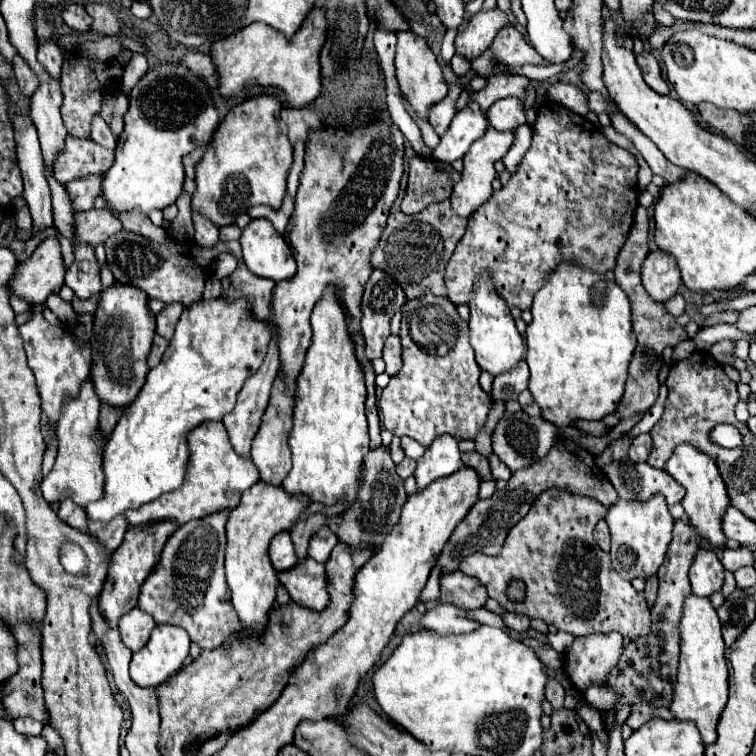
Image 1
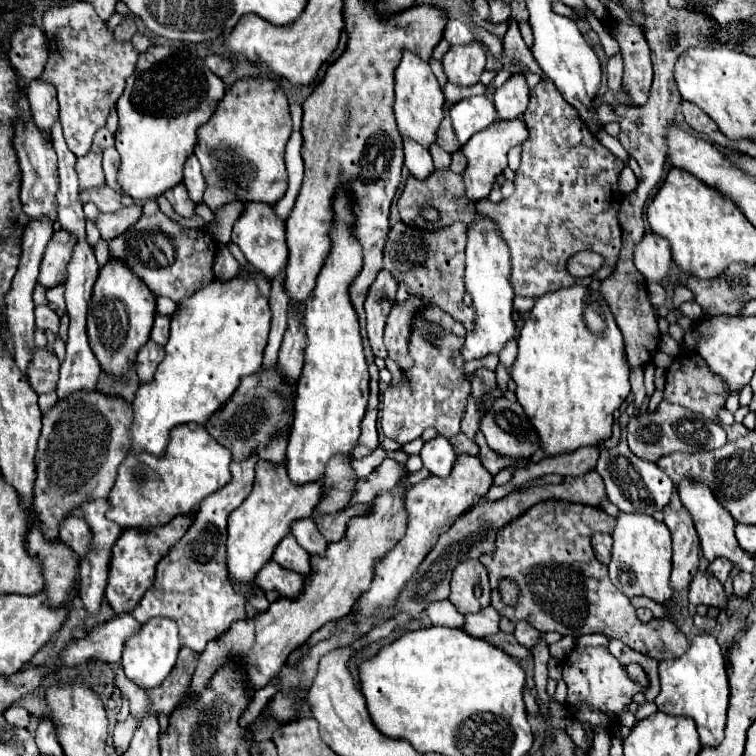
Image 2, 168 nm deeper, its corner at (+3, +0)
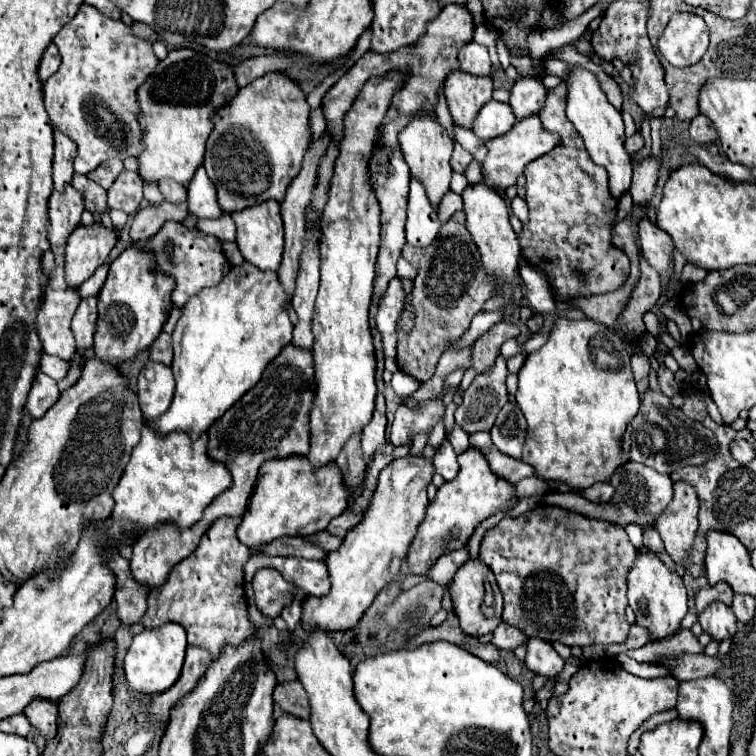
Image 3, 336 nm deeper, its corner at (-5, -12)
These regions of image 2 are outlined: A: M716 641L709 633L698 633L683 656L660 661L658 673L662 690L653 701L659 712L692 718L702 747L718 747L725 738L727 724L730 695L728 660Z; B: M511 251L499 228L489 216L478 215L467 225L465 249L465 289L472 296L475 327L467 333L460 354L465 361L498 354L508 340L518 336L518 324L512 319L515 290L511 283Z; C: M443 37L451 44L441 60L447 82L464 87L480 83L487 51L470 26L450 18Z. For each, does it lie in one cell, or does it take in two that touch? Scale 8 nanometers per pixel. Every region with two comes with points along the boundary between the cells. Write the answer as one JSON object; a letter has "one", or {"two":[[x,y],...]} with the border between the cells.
{"A":"one","B":"one","C":{"two":[[478,40],[466,44],[451,45]]}}

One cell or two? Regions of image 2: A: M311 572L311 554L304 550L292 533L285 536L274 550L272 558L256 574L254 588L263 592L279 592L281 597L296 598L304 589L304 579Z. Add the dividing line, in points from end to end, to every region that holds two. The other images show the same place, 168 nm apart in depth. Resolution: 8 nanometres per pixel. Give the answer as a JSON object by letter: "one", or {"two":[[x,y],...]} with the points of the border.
{"A":{"two":[[270,559],[273,559],[282,567],[305,576]]}}

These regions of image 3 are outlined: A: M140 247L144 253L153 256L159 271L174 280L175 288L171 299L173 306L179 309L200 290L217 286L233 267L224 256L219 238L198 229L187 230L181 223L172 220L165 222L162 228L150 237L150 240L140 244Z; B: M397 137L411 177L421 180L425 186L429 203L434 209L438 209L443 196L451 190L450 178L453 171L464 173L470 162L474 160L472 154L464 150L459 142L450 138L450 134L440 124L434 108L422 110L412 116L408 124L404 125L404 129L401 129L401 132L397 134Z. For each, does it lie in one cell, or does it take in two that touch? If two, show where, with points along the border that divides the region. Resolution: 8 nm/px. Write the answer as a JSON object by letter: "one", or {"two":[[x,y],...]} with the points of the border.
{"A":"one","B":{"two":[[455,141],[449,158],[449,164],[453,170]]}}

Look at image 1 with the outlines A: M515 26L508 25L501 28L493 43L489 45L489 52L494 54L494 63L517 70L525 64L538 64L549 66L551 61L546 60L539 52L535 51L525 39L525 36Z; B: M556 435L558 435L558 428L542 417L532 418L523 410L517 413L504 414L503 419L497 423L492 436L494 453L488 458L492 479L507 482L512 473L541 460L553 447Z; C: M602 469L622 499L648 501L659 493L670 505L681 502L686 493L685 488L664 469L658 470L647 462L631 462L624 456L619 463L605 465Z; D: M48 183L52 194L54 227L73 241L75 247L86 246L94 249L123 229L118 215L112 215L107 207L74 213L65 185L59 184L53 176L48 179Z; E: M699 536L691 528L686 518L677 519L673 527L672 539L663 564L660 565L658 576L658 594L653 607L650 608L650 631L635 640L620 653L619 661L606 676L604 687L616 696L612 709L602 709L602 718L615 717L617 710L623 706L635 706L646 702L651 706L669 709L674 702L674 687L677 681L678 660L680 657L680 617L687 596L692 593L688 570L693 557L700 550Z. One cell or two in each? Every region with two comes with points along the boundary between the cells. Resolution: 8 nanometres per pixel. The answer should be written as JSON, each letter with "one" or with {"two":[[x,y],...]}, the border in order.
{"A":"one","B":{"two":[[494,452],[502,462],[512,472]]},"C":"one","D":{"two":[[74,213],[71,216],[73,240]]},"E":"one"}

